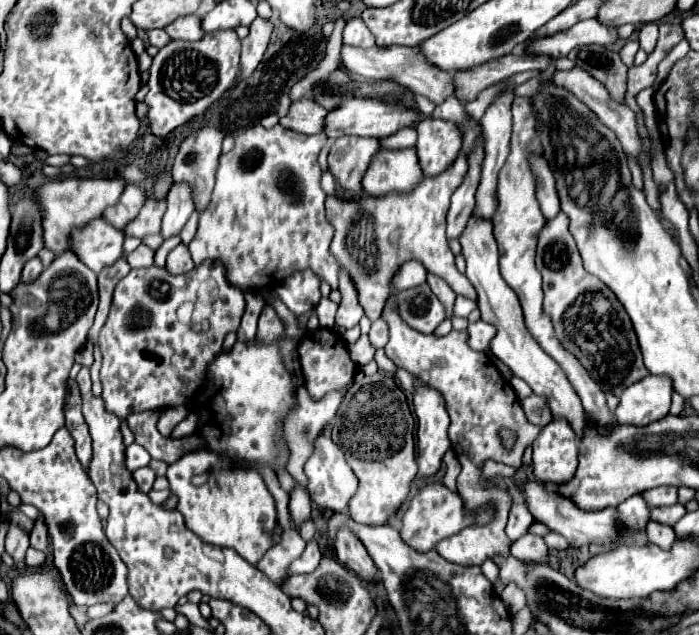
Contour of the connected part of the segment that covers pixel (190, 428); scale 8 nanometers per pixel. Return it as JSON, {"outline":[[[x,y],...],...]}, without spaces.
{"outline":[[[189,413],[175,429],[173,429],[173,433],[171,433],[171,437],[187,437],[187,435],[191,435],[191,433],[195,433],[195,429],[197,429],[197,421],[199,421],[199,415],[197,413]]]}

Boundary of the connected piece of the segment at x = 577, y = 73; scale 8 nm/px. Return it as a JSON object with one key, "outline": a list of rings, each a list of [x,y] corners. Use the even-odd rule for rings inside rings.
{"outline":[[[573,67],[569,71],[555,71],[551,81],[553,81],[553,85],[571,91],[583,105],[587,105],[599,117],[599,121],[617,135],[617,139],[623,145],[623,151],[627,155],[635,155],[635,157],[641,155],[641,141],[639,141],[637,127],[635,127],[635,113],[627,105],[615,105],[615,101],[611,101],[611,97],[607,97],[607,89],[603,89],[603,85],[599,85],[599,81],[595,81],[585,69]]]}

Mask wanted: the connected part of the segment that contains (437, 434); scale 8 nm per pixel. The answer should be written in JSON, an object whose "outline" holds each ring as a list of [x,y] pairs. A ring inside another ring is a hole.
{"outline":[[[419,377],[413,381],[413,409],[417,415],[417,451],[419,451],[419,475],[429,477],[439,471],[445,451],[451,447],[447,429],[449,429],[449,415],[445,407],[443,395],[423,383]]]}

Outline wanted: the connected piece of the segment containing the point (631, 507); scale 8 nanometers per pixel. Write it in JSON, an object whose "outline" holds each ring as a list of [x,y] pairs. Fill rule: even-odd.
{"outline":[[[641,495],[623,501],[623,505],[619,505],[617,511],[619,511],[619,525],[627,529],[645,529],[645,525],[649,523],[649,505]]]}

